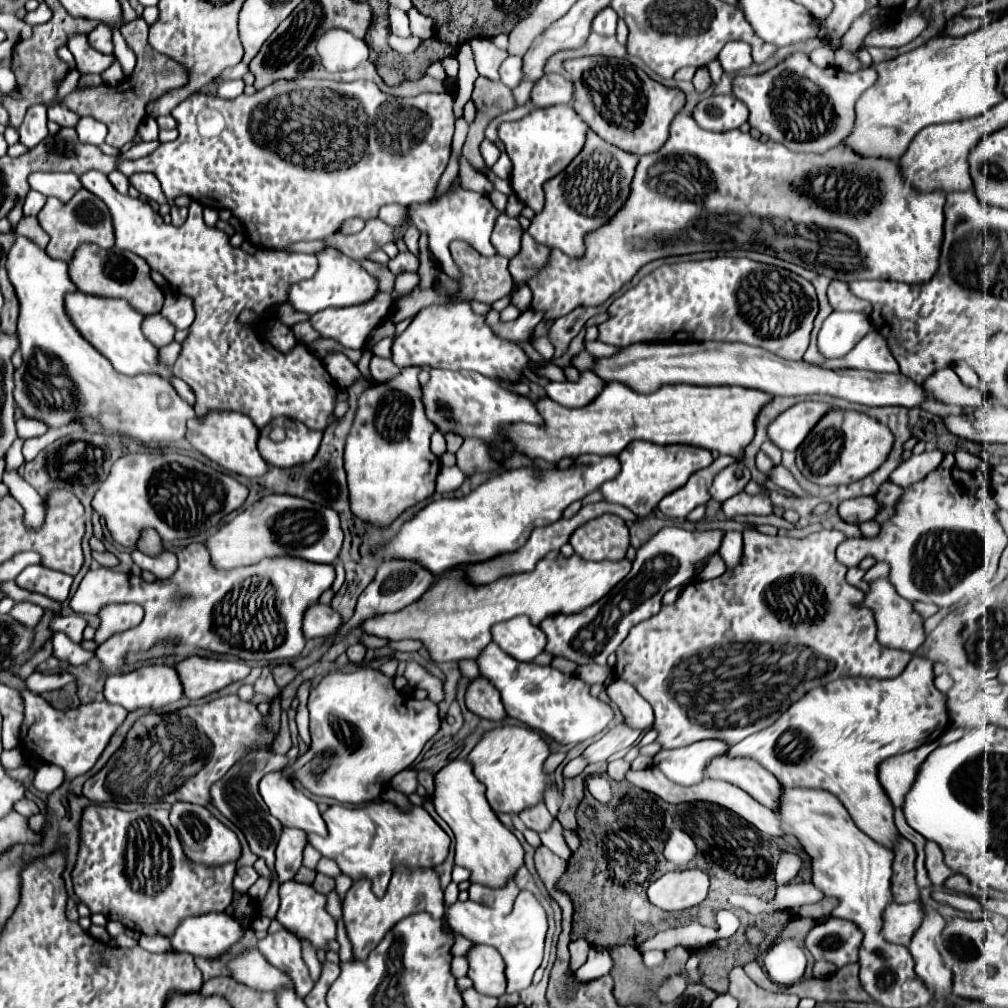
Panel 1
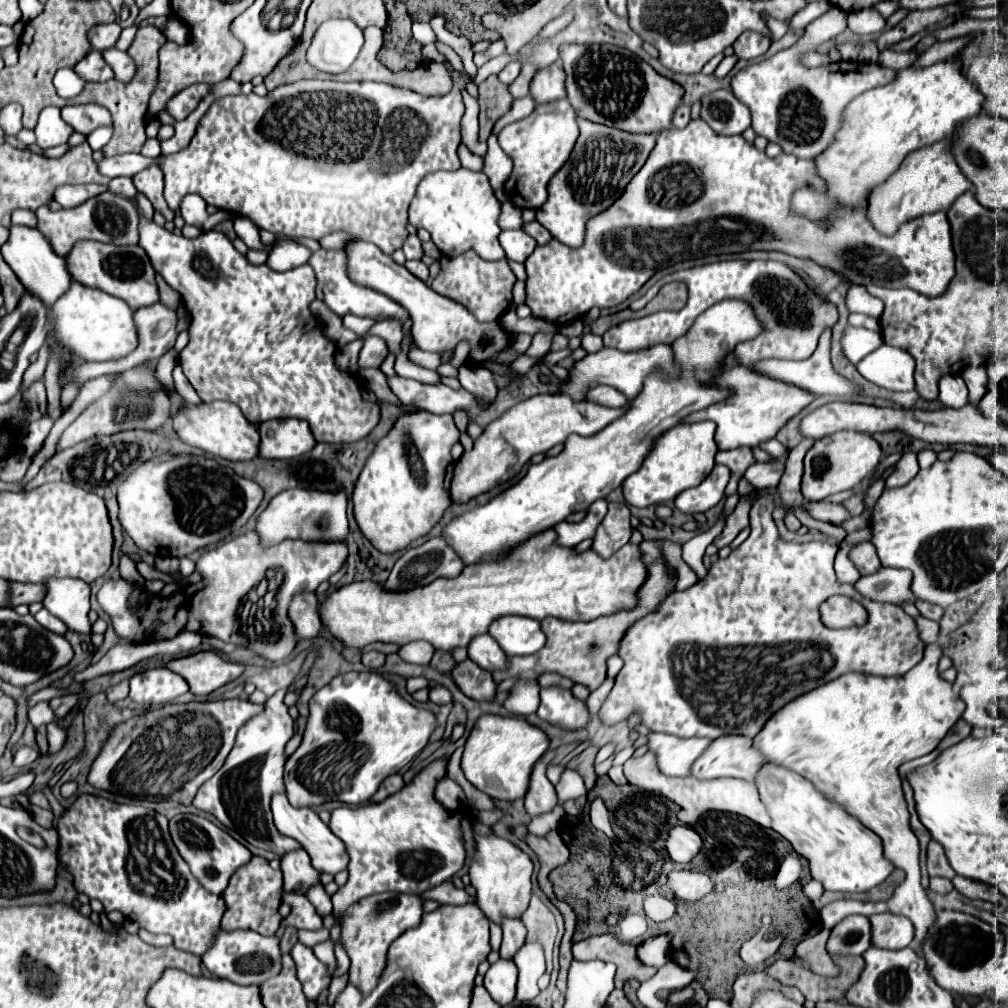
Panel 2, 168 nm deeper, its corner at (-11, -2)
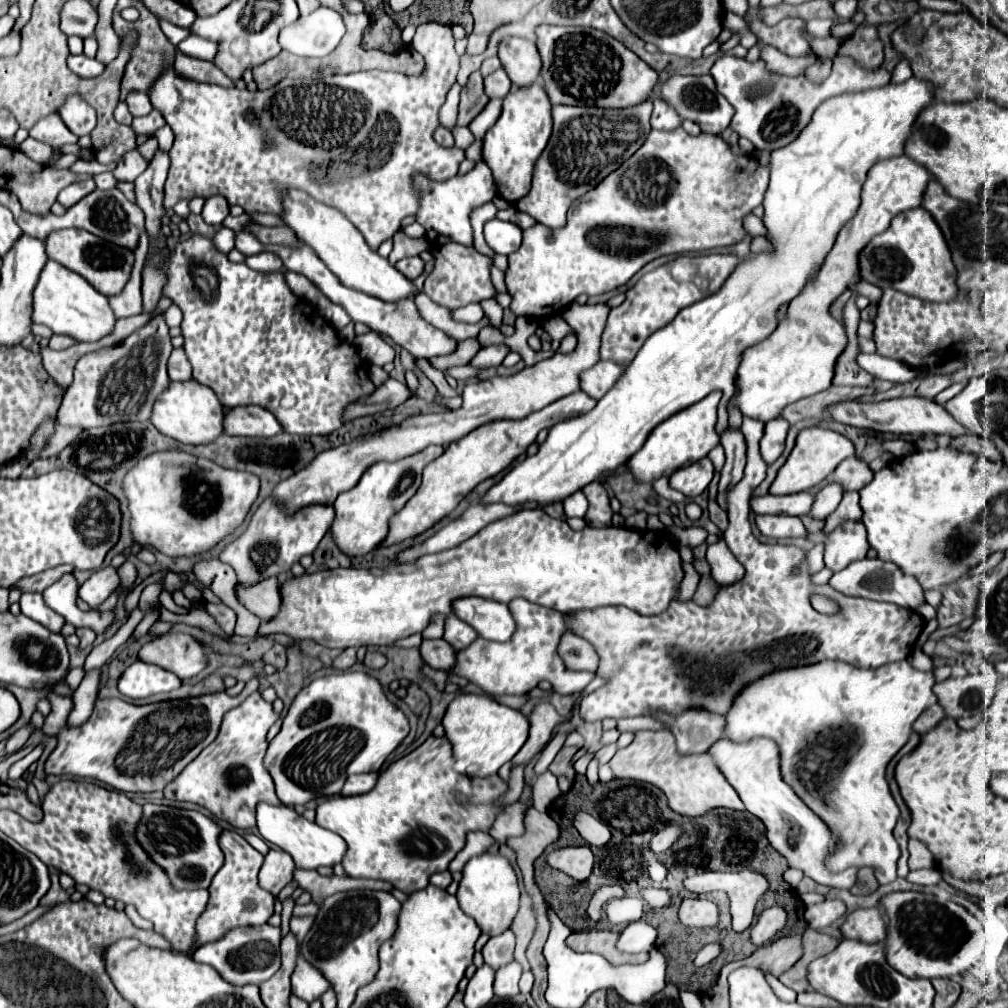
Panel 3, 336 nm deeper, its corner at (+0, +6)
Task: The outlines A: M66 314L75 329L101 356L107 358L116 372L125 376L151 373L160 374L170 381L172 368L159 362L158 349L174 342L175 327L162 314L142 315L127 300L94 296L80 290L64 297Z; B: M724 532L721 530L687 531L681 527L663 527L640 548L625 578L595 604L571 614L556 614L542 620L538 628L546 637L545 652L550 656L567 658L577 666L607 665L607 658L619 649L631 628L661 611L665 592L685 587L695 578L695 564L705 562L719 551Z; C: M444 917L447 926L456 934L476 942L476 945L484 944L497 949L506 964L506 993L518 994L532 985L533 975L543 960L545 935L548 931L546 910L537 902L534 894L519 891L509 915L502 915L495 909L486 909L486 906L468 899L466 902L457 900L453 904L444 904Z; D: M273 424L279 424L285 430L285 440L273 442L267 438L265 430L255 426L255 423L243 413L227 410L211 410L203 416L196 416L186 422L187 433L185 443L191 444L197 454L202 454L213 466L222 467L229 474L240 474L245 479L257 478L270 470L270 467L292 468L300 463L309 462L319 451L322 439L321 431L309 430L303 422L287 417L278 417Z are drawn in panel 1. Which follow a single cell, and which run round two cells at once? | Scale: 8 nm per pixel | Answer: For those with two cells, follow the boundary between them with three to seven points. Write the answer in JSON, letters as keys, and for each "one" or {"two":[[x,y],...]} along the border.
{"A":{"two":[[144,315],[141,322],[142,334],[158,348]]},"B":"one","C":"one","D":{"two":[[259,436],[257,439],[258,453],[270,466]]}}

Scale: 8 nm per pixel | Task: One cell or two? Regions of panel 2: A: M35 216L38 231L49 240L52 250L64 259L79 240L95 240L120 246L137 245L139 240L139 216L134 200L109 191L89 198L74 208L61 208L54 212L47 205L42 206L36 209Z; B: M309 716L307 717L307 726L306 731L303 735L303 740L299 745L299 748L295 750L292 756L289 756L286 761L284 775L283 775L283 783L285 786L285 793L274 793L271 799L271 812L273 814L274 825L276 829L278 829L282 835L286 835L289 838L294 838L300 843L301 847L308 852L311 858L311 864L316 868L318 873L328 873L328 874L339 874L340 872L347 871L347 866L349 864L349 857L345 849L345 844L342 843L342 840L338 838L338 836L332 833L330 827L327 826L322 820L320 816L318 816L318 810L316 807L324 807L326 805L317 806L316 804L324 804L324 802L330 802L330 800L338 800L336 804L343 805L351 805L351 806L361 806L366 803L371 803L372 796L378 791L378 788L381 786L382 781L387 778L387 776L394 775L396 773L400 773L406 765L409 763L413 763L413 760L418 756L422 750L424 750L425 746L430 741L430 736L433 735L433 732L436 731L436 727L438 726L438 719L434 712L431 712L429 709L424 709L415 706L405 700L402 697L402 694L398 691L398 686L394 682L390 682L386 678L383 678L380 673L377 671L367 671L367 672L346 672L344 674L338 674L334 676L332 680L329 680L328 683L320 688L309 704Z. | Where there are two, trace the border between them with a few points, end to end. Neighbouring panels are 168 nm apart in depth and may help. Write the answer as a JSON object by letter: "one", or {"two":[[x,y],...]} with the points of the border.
{"A":"one","B":{"two":[[285,793],[287,799],[294,806],[306,805],[315,808]]}}

